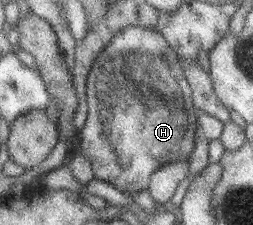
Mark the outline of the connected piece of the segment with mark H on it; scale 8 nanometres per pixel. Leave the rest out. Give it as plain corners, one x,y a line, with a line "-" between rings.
131,26
123,28
117,35
109,40
109,43
98,52
91,68
86,76
84,97
86,100
86,119
83,127
79,132
79,152
83,154
83,158
89,162
92,171
92,179
104,181
107,184
113,185
123,193
127,192
144,192
147,190
149,176
160,168
161,165
167,165
175,161
188,161
189,154
194,147
194,130
196,128
197,112
194,110
190,98
190,88
185,84
185,77
181,76
180,59
175,52
171,51
168,45
163,41
163,38
154,30
142,28
141,26

